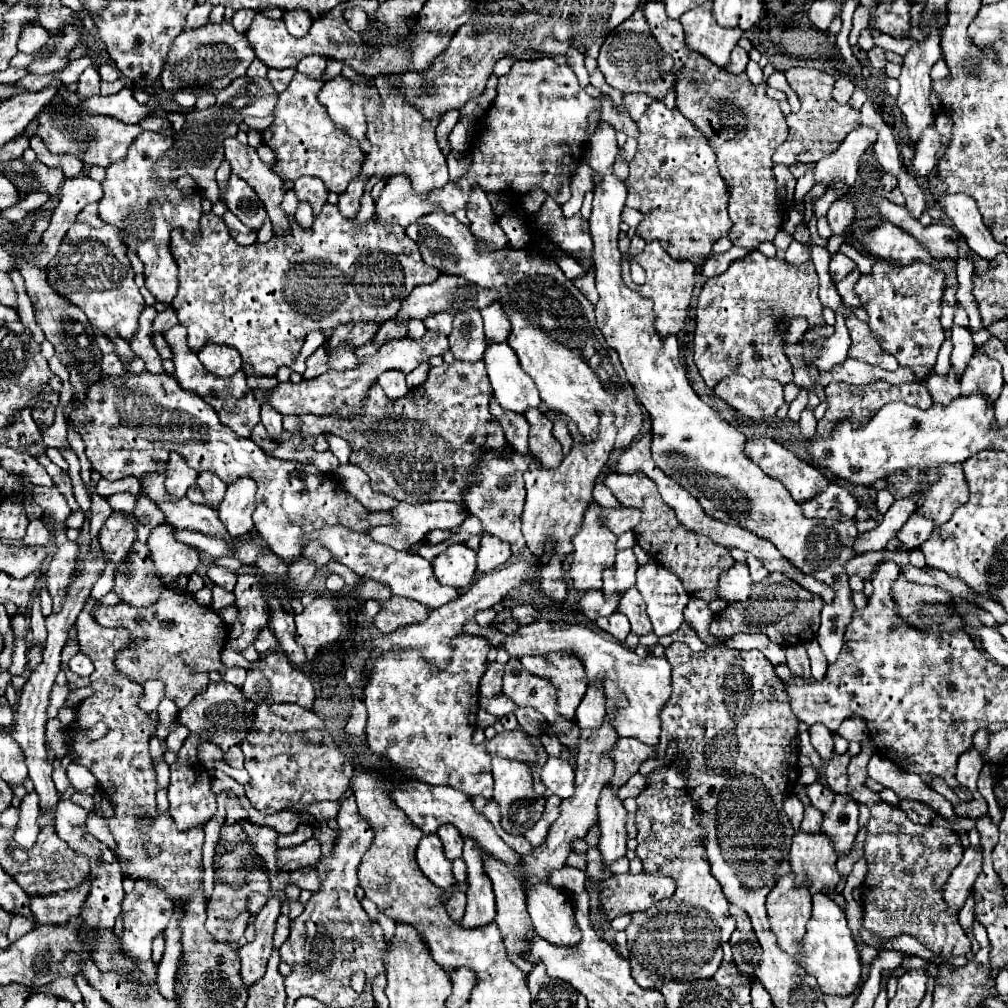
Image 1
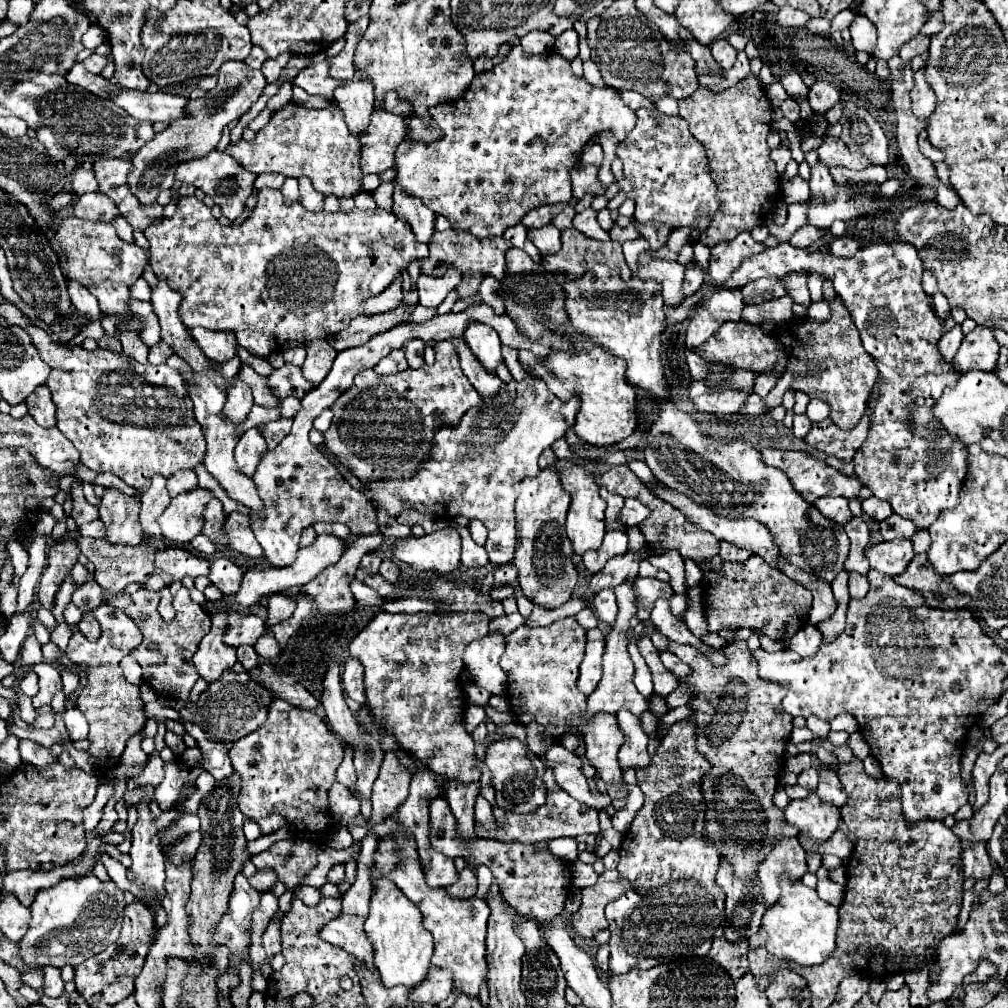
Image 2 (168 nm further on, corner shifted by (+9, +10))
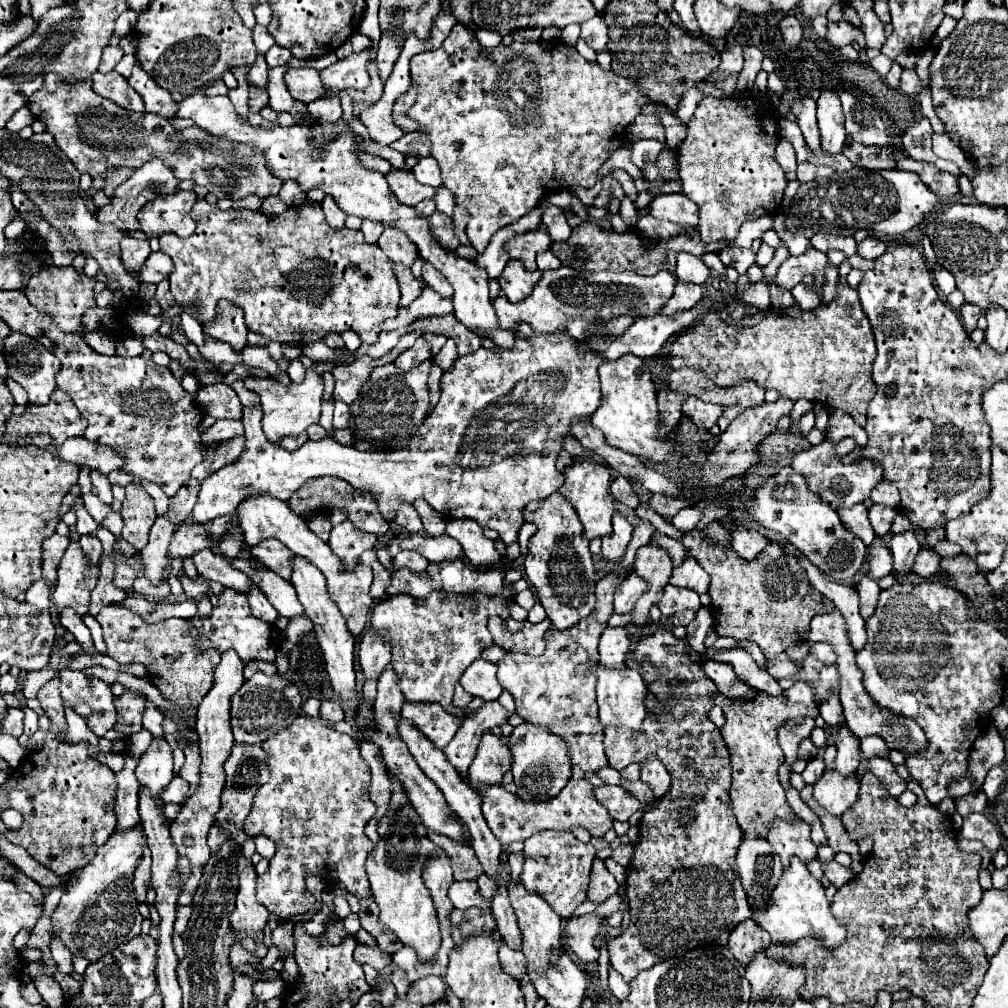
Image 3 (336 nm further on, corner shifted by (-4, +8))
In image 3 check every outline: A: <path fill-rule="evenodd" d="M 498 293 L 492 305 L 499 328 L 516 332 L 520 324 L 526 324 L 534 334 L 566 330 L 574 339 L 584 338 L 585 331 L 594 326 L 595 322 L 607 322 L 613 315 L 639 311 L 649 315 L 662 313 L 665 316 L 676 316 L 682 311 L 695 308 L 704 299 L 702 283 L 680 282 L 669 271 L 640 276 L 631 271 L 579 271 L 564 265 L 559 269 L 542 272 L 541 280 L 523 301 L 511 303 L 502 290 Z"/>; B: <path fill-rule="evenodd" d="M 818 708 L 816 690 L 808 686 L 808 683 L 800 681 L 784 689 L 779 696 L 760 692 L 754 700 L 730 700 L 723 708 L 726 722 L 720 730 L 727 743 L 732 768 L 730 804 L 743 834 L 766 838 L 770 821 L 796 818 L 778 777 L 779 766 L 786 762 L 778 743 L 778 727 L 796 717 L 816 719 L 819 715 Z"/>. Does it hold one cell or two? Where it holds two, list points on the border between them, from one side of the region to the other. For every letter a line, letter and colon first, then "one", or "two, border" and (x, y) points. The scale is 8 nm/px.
A: two, border (676, 278), (673, 293), (662, 305), (661, 312)
B: one

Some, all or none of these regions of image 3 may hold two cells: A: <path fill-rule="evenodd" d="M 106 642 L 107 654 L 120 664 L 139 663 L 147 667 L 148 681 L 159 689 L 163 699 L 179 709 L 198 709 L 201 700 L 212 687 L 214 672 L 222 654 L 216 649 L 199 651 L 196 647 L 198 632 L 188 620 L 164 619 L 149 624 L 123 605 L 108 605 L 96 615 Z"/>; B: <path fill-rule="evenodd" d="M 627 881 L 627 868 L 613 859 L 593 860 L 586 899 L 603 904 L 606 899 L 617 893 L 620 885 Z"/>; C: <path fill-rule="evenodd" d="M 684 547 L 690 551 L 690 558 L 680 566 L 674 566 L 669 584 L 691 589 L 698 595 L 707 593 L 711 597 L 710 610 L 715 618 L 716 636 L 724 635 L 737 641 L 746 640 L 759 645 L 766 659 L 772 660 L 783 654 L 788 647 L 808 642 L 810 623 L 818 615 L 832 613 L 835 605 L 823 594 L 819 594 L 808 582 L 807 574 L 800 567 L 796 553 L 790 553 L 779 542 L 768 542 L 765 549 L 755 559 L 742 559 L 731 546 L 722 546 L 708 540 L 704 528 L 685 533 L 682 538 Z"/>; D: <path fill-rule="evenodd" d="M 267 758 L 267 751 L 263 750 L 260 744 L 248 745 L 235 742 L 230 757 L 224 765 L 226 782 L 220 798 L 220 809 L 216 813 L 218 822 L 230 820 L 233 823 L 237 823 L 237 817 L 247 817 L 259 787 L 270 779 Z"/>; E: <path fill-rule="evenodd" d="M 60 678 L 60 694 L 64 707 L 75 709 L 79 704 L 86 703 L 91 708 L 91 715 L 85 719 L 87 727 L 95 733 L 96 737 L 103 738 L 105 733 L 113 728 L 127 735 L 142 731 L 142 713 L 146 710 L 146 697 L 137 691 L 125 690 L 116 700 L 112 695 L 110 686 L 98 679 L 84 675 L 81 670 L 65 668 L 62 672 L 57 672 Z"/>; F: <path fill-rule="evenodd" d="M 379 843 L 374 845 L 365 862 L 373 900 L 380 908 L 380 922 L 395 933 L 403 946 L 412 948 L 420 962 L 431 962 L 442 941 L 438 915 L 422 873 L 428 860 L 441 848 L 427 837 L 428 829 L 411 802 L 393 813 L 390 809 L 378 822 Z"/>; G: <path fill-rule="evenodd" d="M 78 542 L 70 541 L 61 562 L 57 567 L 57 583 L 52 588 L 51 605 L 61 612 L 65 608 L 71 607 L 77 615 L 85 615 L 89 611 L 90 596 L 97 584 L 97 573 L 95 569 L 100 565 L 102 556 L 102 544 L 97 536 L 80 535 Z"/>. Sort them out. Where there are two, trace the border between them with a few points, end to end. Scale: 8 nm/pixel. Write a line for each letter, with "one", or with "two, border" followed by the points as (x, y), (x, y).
A: one
B: two, border (605, 860), (604, 865), (619, 885)
C: two, border (690, 557), (710, 577), (707, 587), (708, 591)
D: one
E: two, border (114, 700), (115, 721), (112, 727)
F: one
G: two, border (78, 541), (78, 545), (87, 563), (93, 567)

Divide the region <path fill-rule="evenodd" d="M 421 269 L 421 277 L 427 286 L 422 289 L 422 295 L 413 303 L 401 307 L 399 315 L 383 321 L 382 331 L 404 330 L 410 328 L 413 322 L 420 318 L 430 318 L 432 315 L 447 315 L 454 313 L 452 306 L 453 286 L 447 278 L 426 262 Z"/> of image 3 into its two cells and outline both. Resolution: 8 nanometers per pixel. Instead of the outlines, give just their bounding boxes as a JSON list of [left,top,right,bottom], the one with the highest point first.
[[421,262,454,298],[382,286,454,331]]

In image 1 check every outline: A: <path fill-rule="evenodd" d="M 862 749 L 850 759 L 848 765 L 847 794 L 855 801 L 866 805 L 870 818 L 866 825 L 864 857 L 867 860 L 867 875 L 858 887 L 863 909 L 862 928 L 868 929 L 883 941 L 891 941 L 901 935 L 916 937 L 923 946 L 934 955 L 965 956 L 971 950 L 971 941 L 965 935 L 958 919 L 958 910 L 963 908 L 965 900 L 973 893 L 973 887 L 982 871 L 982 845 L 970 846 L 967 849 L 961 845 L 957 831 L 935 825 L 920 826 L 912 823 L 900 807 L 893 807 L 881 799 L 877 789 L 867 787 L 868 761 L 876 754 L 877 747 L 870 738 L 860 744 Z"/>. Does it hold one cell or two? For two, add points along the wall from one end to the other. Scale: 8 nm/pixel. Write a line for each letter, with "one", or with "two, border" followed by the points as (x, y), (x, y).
A: two, border (964, 849), (960, 860), (950, 872), (942, 890), (943, 900), (957, 910)

